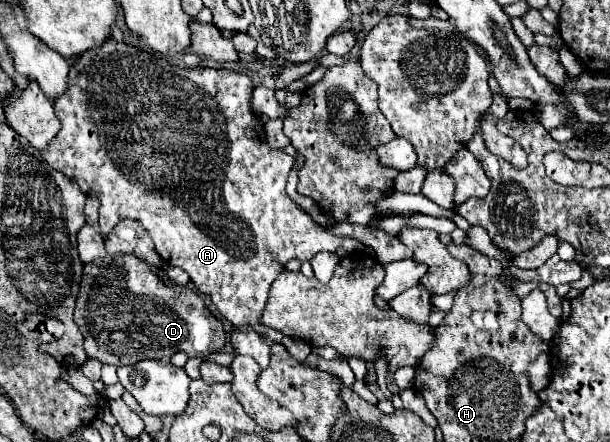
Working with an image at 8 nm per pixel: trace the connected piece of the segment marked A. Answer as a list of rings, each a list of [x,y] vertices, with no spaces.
[[[107,40],[101,48],[93,48],[87,50],[75,64],[71,64],[69,70],[69,88],[63,96],[59,96],[55,100],[55,116],[59,116],[61,128],[57,132],[57,136],[51,140],[49,148],[45,150],[43,158],[47,160],[47,164],[59,172],[63,172],[65,176],[73,178],[81,190],[87,196],[97,196],[101,202],[99,208],[99,226],[103,234],[109,234],[113,230],[113,226],[125,218],[129,220],[137,220],[141,222],[149,232],[151,238],[155,242],[155,248],[159,252],[159,256],[171,264],[177,266],[181,270],[185,270],[191,278],[191,282],[211,298],[211,302],[215,304],[215,308],[221,312],[221,316],[225,316],[233,326],[245,326],[251,324],[259,334],[263,334],[265,338],[273,340],[273,342],[281,342],[287,346],[287,350],[291,352],[291,356],[299,362],[305,362],[305,358],[311,354],[311,346],[307,346],[305,342],[295,342],[287,336],[283,336],[281,332],[275,332],[273,328],[263,328],[259,324],[259,316],[265,308],[265,296],[269,292],[271,282],[275,280],[275,276],[279,276],[285,268],[285,264],[291,258],[299,258],[303,260],[311,260],[317,252],[325,250],[325,252],[335,252],[337,248],[347,250],[347,254],[355,254],[363,250],[363,244],[357,242],[355,238],[349,236],[335,236],[331,234],[327,228],[321,228],[313,222],[313,218],[309,214],[305,214],[285,192],[285,184],[287,184],[287,176],[289,170],[293,166],[293,156],[285,154],[283,150],[273,150],[267,144],[265,138],[265,128],[263,122],[251,112],[251,94],[253,94],[253,82],[247,74],[243,72],[235,72],[235,70],[213,70],[213,68],[179,68],[173,66],[171,62],[163,60],[163,58],[155,58],[149,52],[143,52],[139,48],[133,48],[129,44],[123,42],[115,42],[115,40]]]

